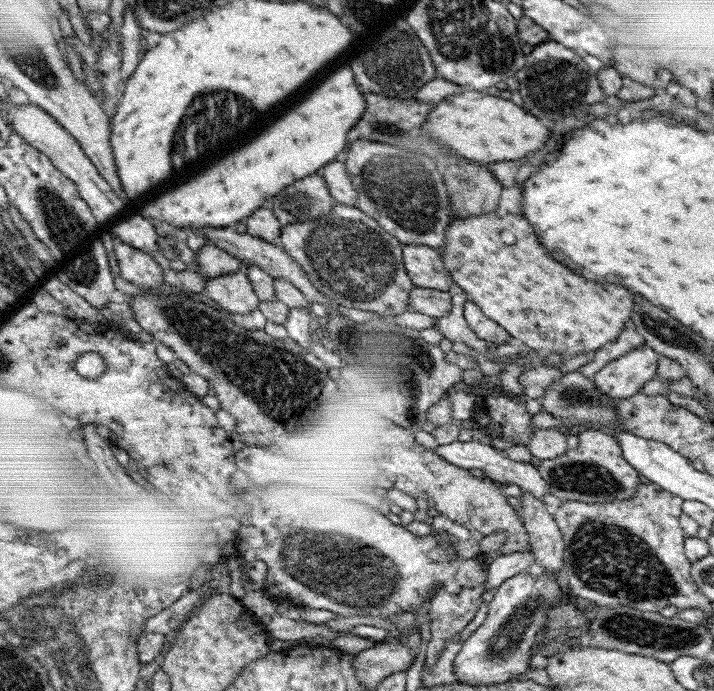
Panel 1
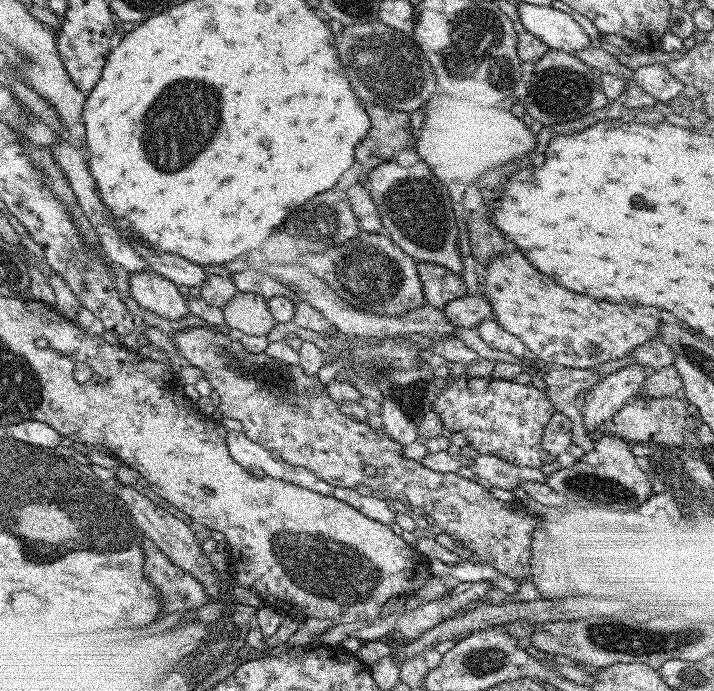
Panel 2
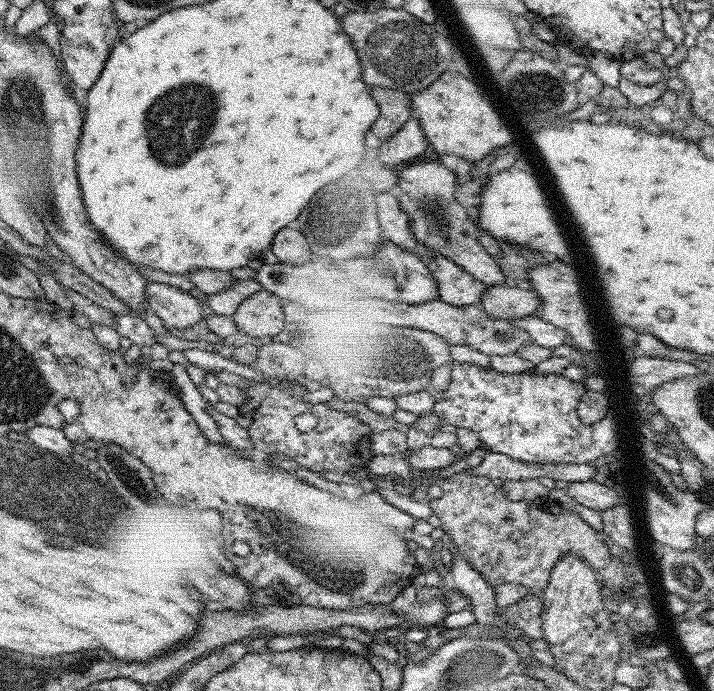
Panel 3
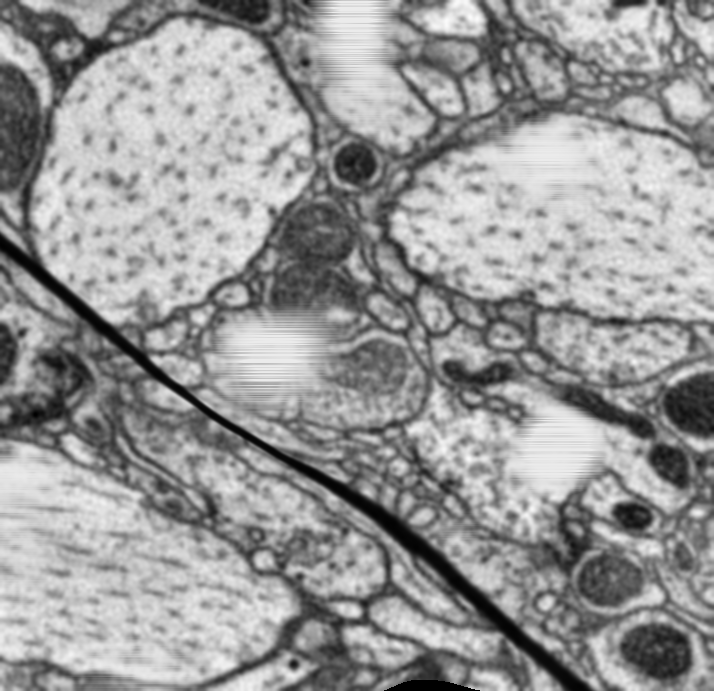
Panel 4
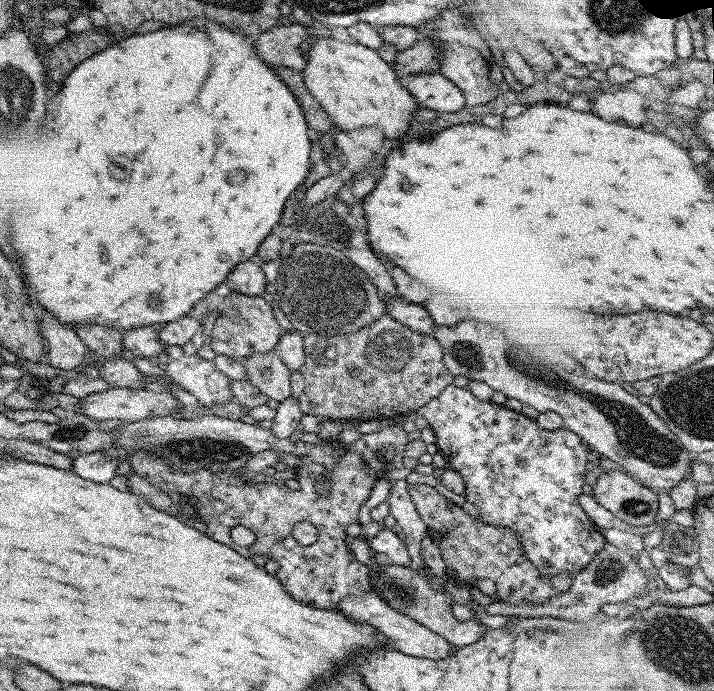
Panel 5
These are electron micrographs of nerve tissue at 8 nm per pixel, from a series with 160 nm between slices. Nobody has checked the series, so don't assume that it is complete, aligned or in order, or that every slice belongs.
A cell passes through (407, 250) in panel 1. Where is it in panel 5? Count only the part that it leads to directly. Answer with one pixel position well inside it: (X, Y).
(446, 308)

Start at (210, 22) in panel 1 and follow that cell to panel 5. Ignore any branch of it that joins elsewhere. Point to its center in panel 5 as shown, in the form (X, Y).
(167, 159)

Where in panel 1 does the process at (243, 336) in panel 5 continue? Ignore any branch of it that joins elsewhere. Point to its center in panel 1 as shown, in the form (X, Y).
(234, 292)

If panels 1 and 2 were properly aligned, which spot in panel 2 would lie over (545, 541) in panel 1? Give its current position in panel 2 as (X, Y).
(548, 544)

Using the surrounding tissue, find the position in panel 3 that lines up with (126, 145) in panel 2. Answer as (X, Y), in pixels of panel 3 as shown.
(136, 141)

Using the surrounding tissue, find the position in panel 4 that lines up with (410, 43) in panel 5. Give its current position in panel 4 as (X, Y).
(405, 50)

